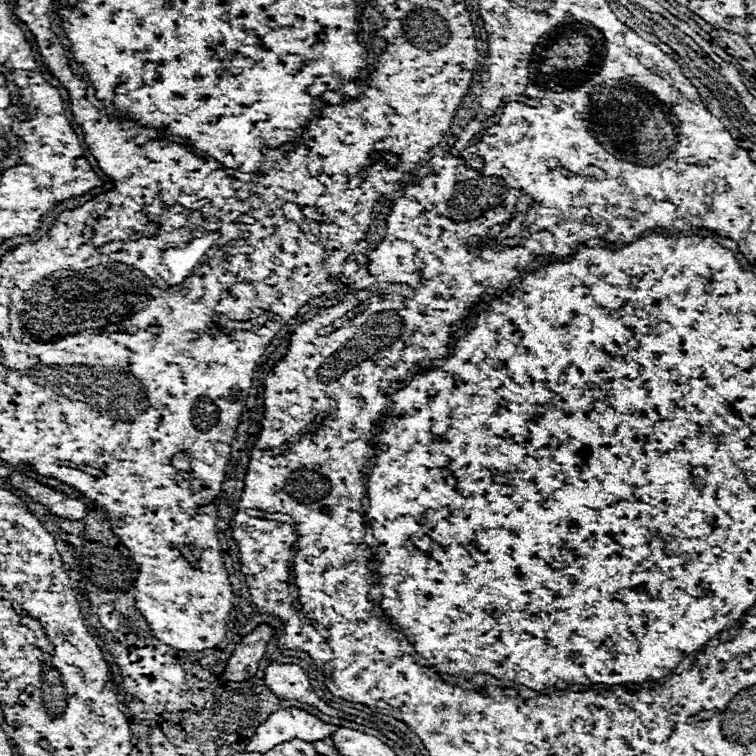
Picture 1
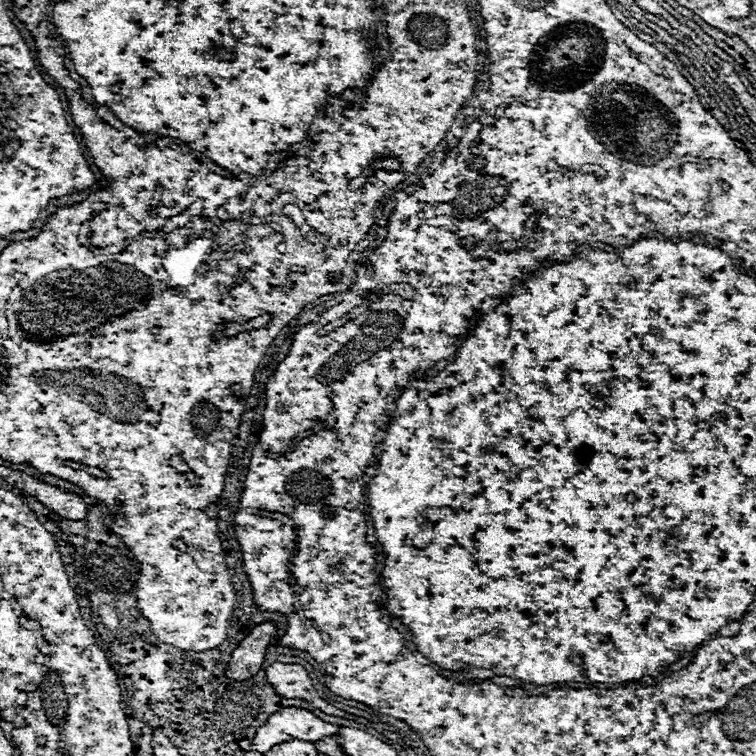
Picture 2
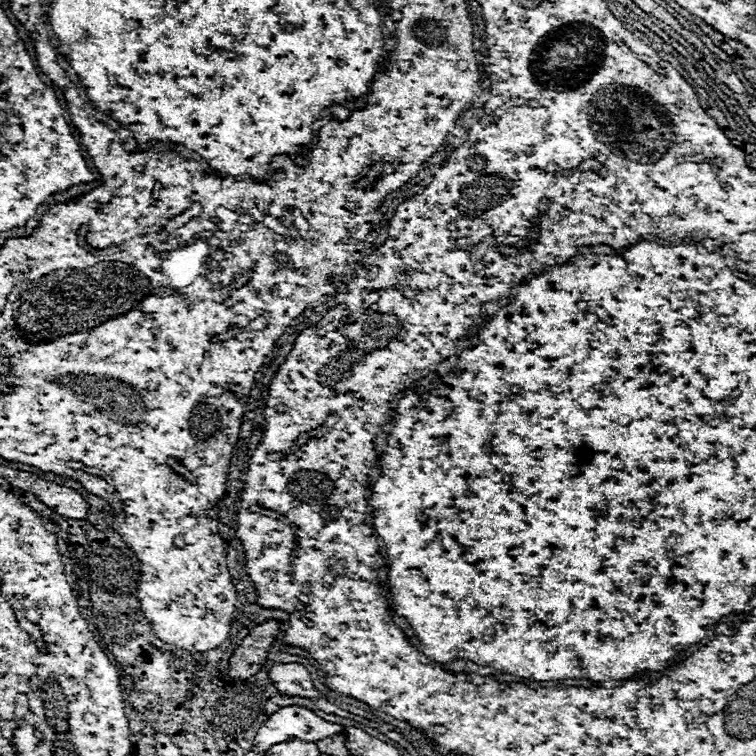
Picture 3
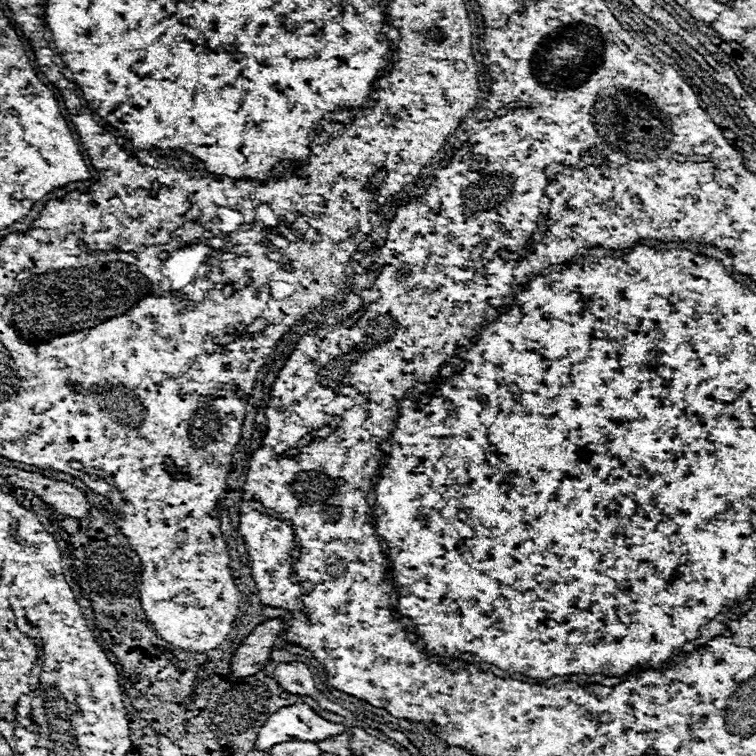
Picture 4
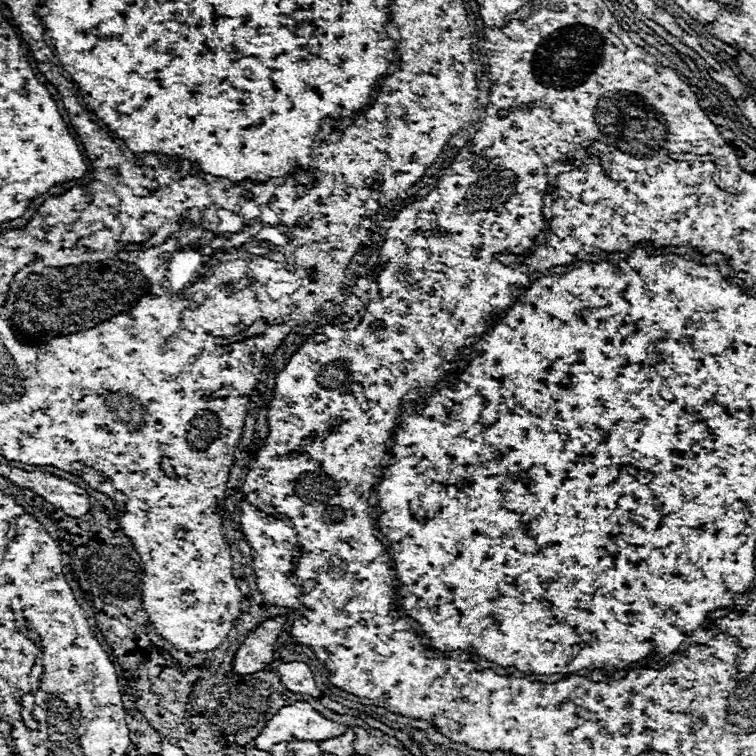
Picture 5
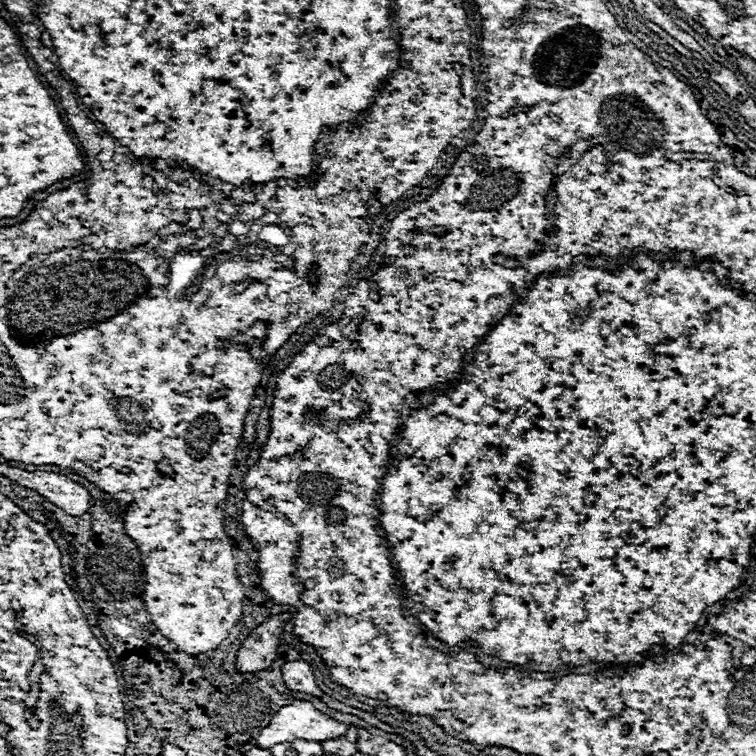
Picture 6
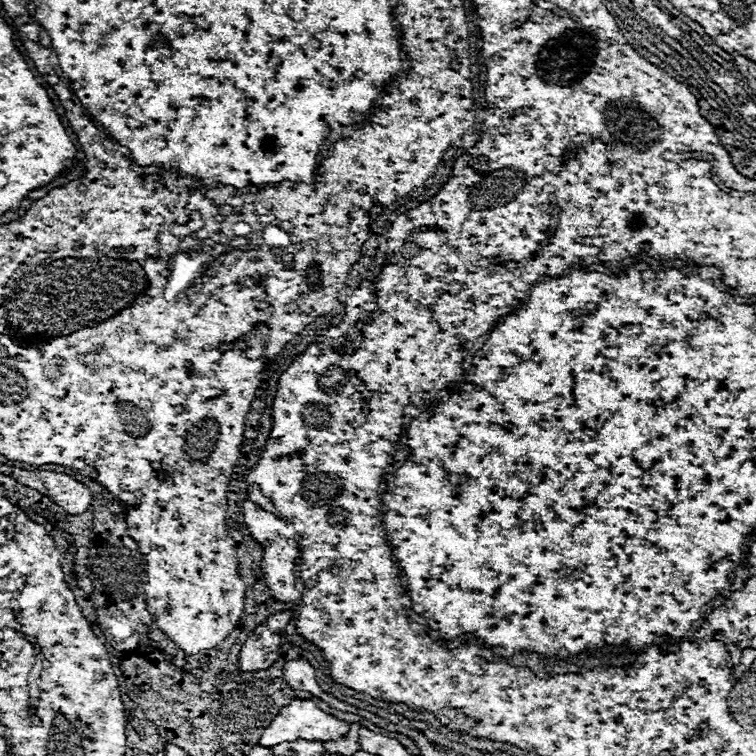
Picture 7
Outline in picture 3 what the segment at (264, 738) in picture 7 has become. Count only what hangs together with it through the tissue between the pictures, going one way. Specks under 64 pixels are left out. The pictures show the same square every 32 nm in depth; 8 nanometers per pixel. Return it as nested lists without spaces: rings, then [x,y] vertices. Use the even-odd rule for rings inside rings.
[[[286,706],[276,714],[272,714],[258,730],[254,740],[254,750],[268,752],[274,744],[290,742],[290,740],[318,742],[334,734],[340,734],[342,730],[344,726],[322,720],[306,706]]]

